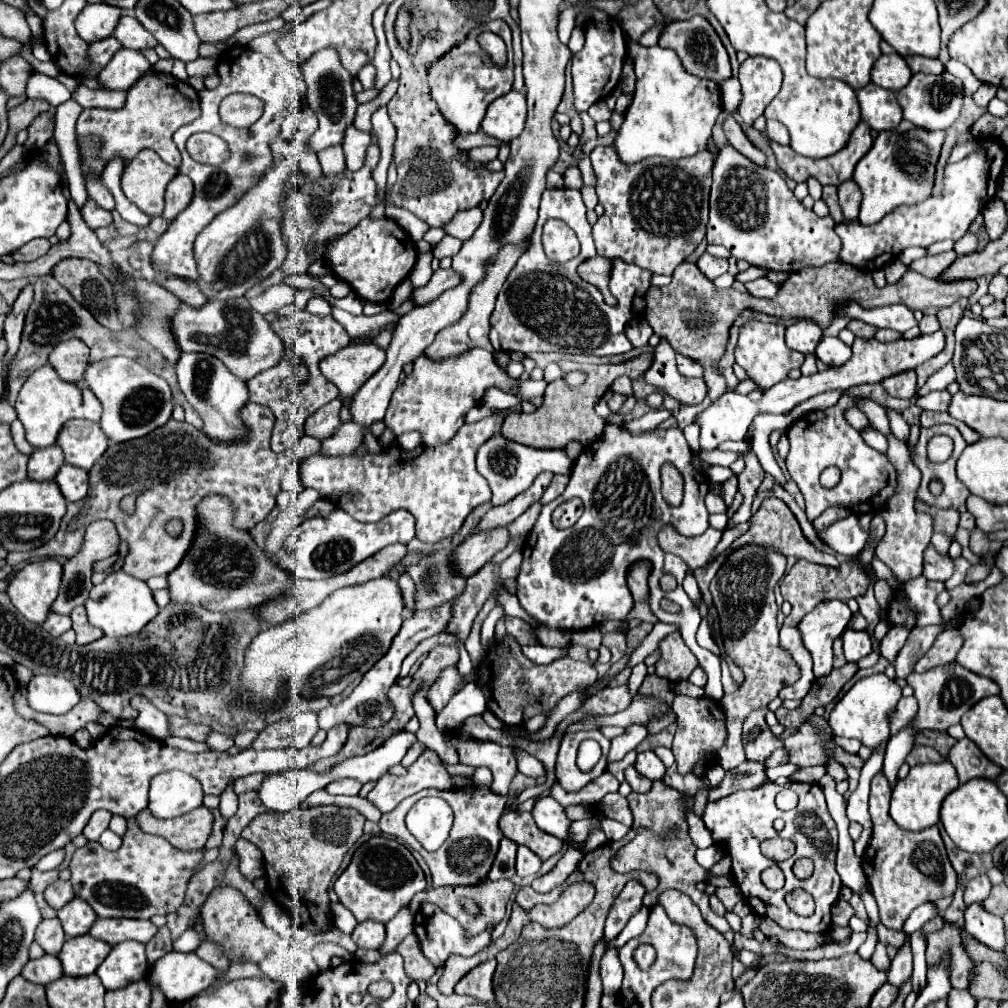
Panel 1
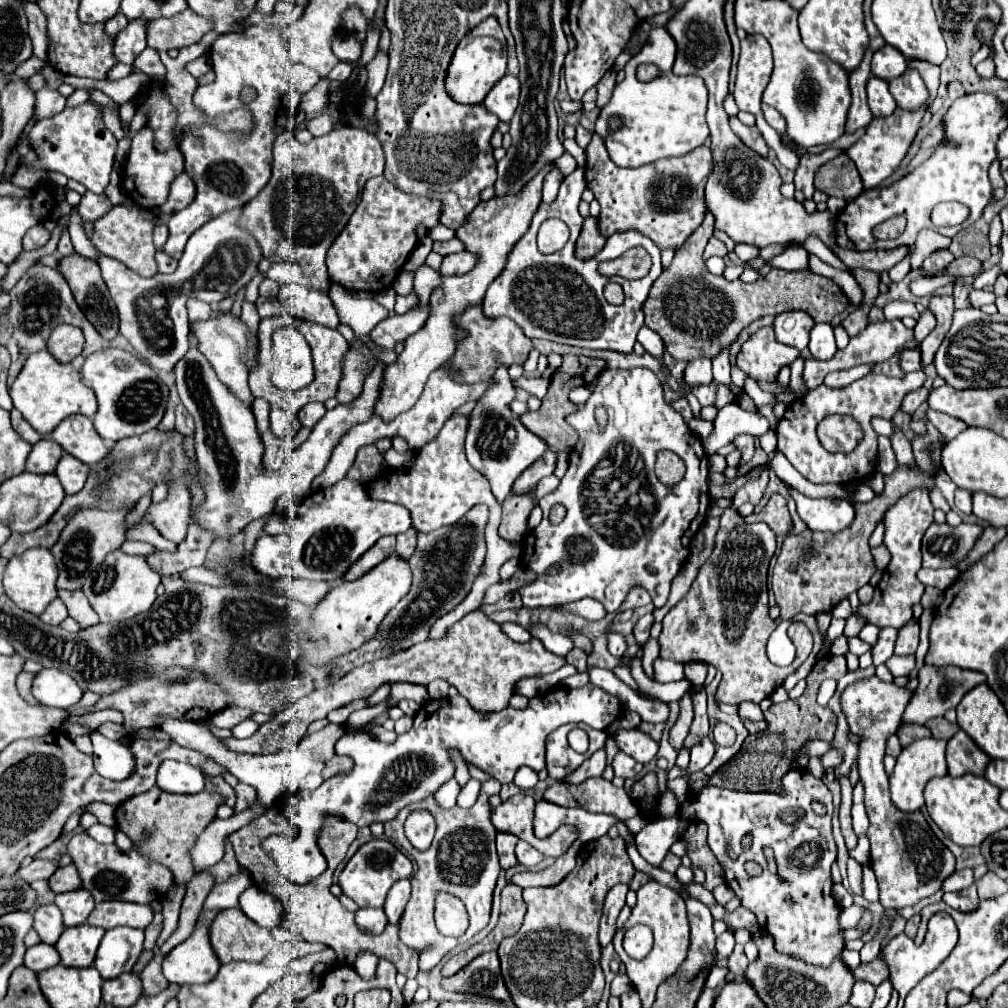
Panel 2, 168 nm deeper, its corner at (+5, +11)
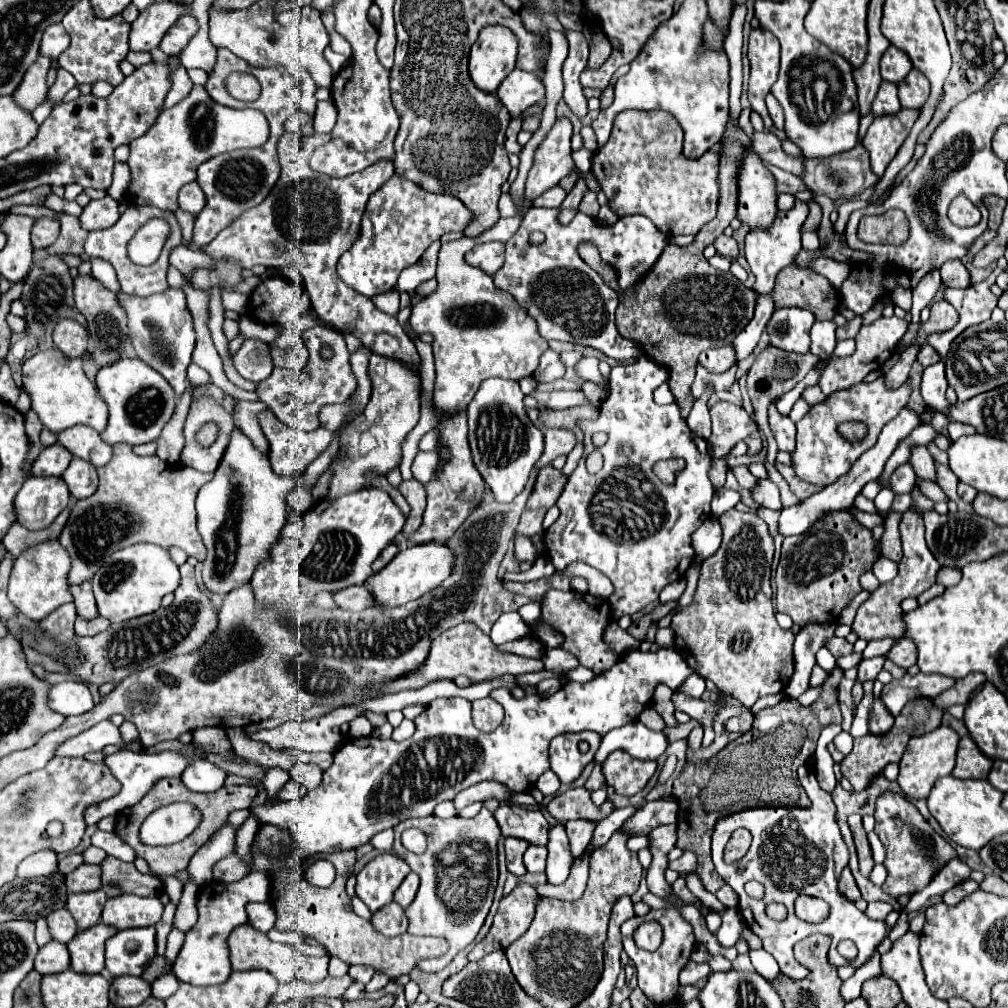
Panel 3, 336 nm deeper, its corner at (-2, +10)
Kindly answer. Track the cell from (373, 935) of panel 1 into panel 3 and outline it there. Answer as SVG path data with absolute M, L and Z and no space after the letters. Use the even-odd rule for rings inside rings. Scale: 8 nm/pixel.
M390 903L372 915L372 925L382 935L394 937L406 933L406 913L398 903Z

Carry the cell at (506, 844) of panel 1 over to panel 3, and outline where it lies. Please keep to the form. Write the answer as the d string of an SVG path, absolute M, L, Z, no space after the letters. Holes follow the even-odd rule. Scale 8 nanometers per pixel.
M506 837L504 847L506 847L506 867L508 867L508 871L516 877L522 877L526 873L526 867L522 863L522 855L528 849L528 843L522 841L522 839L516 839L516 837Z

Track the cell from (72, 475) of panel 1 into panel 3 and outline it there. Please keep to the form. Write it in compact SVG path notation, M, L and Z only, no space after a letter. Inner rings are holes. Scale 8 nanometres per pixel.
M74 457L70 461L70 467L64 471L62 479L66 481L70 495L74 499L86 499L90 497L96 487L98 487L98 475L96 475L96 467L88 461L82 461L78 457Z

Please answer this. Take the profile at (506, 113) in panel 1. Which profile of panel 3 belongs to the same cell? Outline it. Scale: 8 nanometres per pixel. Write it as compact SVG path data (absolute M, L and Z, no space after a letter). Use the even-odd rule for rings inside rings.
M514 69L498 87L496 95L506 105L512 117L518 117L524 109L540 103L546 97L546 87L538 73Z

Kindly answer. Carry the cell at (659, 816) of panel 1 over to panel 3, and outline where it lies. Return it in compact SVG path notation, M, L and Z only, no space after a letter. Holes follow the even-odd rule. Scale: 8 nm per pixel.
M686 851L686 853L682 853L682 857L680 857L680 859L676 859L676 861L668 863L668 867L670 867L670 869L674 869L674 871L678 871L678 873L694 871L694 869L696 869L696 857L694 857L690 851Z

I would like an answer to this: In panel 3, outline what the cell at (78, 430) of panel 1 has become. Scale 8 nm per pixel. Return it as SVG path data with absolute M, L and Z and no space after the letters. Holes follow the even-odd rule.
M74 425L58 433L58 443L64 445L72 455L90 461L96 467L102 467L112 457L112 447L106 445L98 431L86 425Z

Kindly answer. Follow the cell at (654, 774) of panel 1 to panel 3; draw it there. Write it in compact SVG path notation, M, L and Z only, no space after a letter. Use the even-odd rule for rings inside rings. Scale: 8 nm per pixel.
M634 721L630 725L624 725L622 729L610 731L602 739L602 743L594 755L594 763L602 763L604 757L608 753L612 753L614 749L622 749L636 759L656 761L666 751L666 747L668 747L668 741L662 731L656 733L648 727L644 727L640 721Z

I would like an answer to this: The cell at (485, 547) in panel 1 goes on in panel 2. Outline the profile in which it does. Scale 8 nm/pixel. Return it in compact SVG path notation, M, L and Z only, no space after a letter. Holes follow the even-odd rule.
M531 494L527 496L509 496L503 504L503 516L499 526L499 536L503 540L521 540L527 534L527 516L535 506Z

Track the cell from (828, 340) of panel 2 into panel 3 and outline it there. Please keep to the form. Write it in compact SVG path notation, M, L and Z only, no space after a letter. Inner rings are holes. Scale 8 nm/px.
M816 321L810 331L810 339L812 339L810 353L814 353L820 359L832 355L834 347L836 347L834 331L836 331L834 321Z

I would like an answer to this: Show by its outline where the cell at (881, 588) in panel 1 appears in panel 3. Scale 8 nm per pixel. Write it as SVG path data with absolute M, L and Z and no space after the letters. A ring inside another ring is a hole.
M892 511L884 521L886 531L882 535L882 555L896 561L896 563L902 559L902 545L900 545L900 535L898 535L900 517L902 517L902 513Z

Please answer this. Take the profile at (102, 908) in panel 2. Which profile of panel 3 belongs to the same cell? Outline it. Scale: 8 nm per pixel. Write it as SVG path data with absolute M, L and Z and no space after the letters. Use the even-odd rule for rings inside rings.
M118 895L106 901L102 911L102 923L116 929L130 927L150 927L162 917L164 905L158 897L138 897L138 895Z

